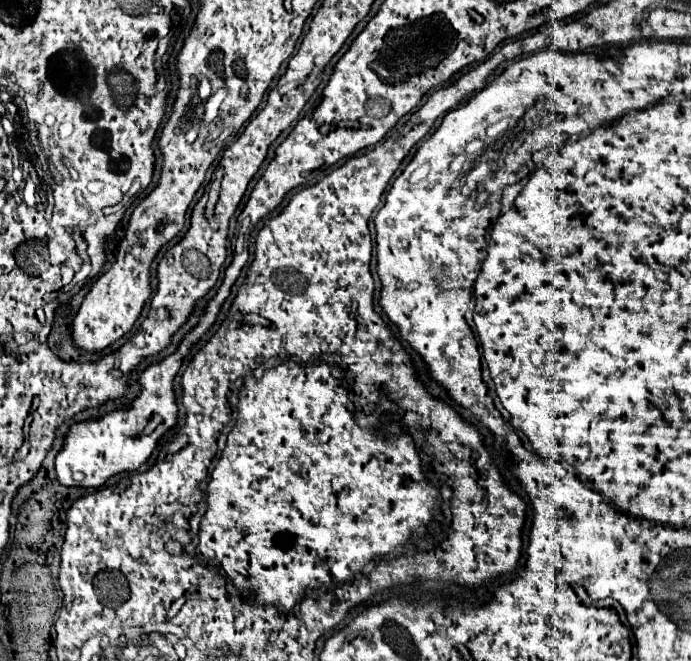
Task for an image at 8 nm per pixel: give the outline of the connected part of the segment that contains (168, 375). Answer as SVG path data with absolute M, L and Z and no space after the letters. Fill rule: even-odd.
M245 249L240 254L235 254L232 263L226 267L224 271L224 281L218 287L216 295L208 301L204 313L200 315L198 325L186 333L186 337L182 339L182 343L178 345L178 349L164 357L158 363L152 363L148 367L144 367L140 371L138 383L140 383L140 395L128 405L128 407L120 407L114 409L98 419L86 419L86 421L78 421L74 425L70 425L66 437L64 437L64 447L62 451L56 455L56 473L58 473L58 481L62 485L68 487L100 487L106 483L108 477L120 473L120 471L134 471L138 469L142 463L148 461L148 457L152 455L158 439L176 423L176 413L178 407L174 403L174 391L172 391L172 381L174 375L178 373L182 359L188 355L190 347L210 329L210 325L214 323L220 305L224 303L224 299L230 295L230 289L234 285L234 281L238 279L244 263L247 262L249 253ZM152 415L158 415L158 425L148 433L148 421Z

